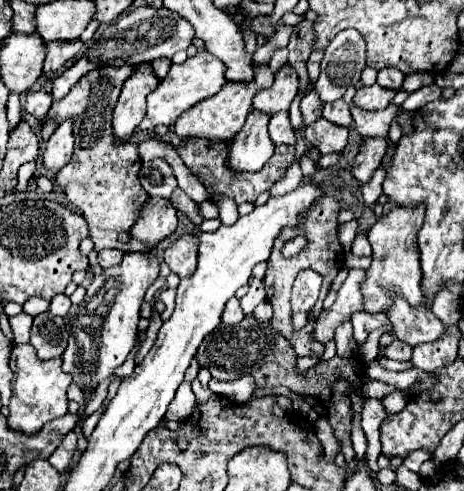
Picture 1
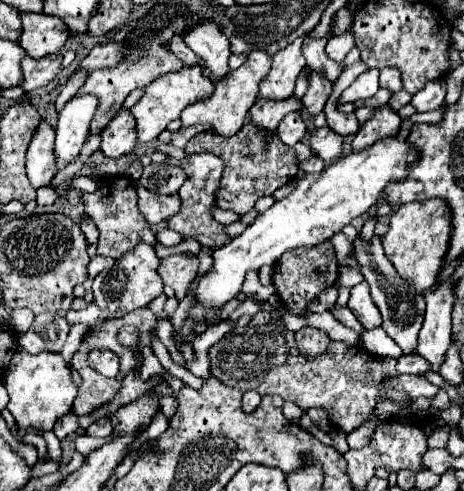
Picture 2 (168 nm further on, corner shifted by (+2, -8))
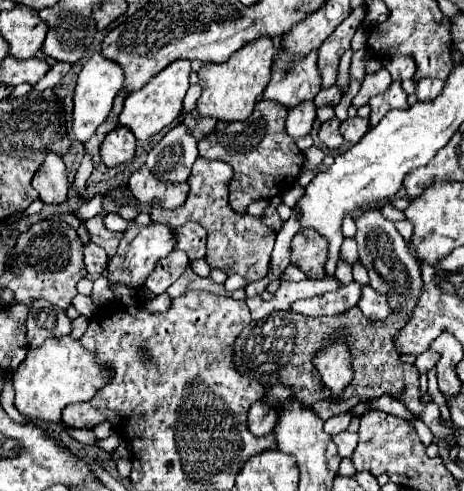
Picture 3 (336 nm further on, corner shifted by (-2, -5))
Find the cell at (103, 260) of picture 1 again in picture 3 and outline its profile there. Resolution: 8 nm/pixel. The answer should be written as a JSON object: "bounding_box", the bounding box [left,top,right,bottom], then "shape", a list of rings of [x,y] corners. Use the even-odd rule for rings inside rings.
{"bounding_box":[83,243,107,275],"shape":[[[89,243],[89,245],[83,245],[83,255],[85,255],[85,267],[89,271],[89,275],[101,275],[107,267],[107,253],[95,245],[95,243]]]}

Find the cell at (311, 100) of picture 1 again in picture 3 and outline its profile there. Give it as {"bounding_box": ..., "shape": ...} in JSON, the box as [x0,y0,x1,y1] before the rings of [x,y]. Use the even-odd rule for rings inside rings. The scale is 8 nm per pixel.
{"bounding_box":[319,5,365,87],"shape":[[[359,5],[319,47],[319,71],[323,77],[323,87],[331,87],[335,83],[339,59],[351,47],[351,37],[355,35],[363,19],[365,19],[365,5]]]}

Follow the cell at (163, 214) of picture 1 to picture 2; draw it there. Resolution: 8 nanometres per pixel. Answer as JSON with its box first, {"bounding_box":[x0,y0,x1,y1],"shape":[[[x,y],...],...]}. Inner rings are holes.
{"bounding_box":[137,184,179,226],"shape":[[[141,184],[137,186],[137,194],[139,194],[139,210],[143,214],[143,218],[147,220],[149,226],[159,226],[163,222],[167,222],[173,214],[179,212],[179,196],[161,196],[161,194],[153,194],[149,190],[145,190]]]}

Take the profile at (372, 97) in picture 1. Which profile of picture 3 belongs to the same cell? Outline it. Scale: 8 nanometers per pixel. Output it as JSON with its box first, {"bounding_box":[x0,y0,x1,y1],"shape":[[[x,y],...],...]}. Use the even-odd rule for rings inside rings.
{"bounding_box":[353,69,391,107],"shape":[[[379,69],[379,71],[375,71],[375,73],[369,73],[369,75],[365,75],[365,79],[363,79],[363,83],[361,83],[361,89],[359,89],[359,93],[353,97],[353,105],[355,107],[361,107],[361,105],[365,105],[373,95],[379,95],[379,93],[383,93],[389,85],[391,85],[391,75],[387,73],[387,69]]]}

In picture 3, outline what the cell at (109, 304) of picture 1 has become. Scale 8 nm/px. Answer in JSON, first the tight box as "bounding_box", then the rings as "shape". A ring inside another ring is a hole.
{"bounding_box":[103,223,175,289],"shape":[[[163,223],[131,225],[129,229],[123,231],[117,253],[115,253],[115,257],[109,259],[109,265],[103,271],[103,275],[109,279],[111,285],[123,283],[129,289],[137,289],[137,287],[141,287],[145,283],[149,273],[155,269],[157,261],[161,257],[167,257],[173,249],[175,249],[175,233],[173,233],[173,229],[169,225],[163,225]]]}

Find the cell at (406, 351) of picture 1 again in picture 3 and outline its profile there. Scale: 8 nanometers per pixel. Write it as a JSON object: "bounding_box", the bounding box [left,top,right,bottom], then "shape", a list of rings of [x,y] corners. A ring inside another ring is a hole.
{"bounding_box":[415,351,439,371],"shape":[[[425,351],[425,353],[421,353],[419,357],[417,357],[417,361],[415,361],[415,367],[419,369],[419,371],[429,371],[429,369],[433,369],[435,365],[437,365],[437,361],[439,361],[439,353],[435,353],[435,351]]]}

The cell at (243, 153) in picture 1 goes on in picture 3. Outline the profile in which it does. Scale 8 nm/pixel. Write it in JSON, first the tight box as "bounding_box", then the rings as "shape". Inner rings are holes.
{"bounding_box":[263,39,321,109],"shape":[[[277,39],[277,51],[271,65],[271,81],[263,91],[263,99],[275,99],[281,105],[293,109],[303,101],[313,99],[321,89],[321,77],[317,69],[317,51],[311,51],[303,59],[287,55]]]}

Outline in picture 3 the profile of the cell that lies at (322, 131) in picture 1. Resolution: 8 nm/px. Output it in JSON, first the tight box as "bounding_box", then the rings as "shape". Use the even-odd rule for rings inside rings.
{"bounding_box":[319,119,343,149],"shape":[[[331,119],[331,121],[325,121],[319,129],[319,139],[329,147],[329,149],[337,149],[343,145],[343,135],[339,133],[339,125],[341,121],[339,119]]]}

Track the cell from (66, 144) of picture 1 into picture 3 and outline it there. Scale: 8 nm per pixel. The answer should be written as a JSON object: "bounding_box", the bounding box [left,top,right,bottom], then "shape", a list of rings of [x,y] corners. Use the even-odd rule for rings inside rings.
{"bounding_box":[73,53,123,143],"shape":[[[95,53],[81,69],[79,73],[79,79],[77,79],[77,87],[75,87],[75,109],[73,109],[73,133],[75,133],[75,139],[81,141],[81,143],[87,143],[91,139],[91,135],[95,133],[95,129],[105,121],[105,117],[109,115],[111,107],[113,107],[113,99],[115,95],[123,89],[123,69],[103,57],[101,53]]]}

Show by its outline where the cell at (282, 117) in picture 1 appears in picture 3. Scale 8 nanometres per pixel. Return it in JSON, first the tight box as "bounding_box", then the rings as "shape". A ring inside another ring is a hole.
{"bounding_box":[287,101,317,139],"shape":[[[303,101],[299,107],[291,109],[287,115],[287,133],[293,139],[309,135],[315,121],[315,111],[317,111],[317,105],[313,101]]]}

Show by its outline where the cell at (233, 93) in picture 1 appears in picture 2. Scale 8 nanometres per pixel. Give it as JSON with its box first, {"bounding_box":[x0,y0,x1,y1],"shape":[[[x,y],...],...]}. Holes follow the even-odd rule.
{"bounding_box":[181,52,271,136],"shape":[[[251,52],[241,68],[229,72],[227,78],[223,78],[221,82],[215,82],[215,94],[211,98],[191,104],[183,110],[183,114],[181,114],[183,126],[211,124],[211,132],[215,132],[219,136],[233,136],[245,124],[249,108],[257,100],[259,82],[267,76],[269,70],[271,70],[271,58],[265,52]]]}

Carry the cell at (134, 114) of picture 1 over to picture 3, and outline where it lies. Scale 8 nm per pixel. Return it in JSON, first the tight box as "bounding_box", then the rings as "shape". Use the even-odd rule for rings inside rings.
{"bounding_box":[99,127,135,169],"shape":[[[127,127],[113,129],[101,143],[99,155],[101,155],[101,163],[107,169],[113,169],[131,161],[135,155],[135,135]]]}

